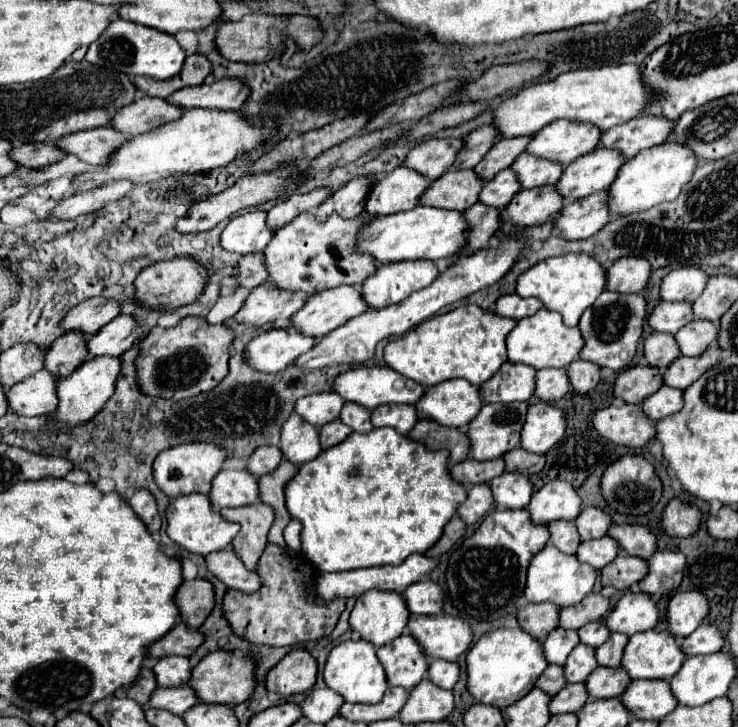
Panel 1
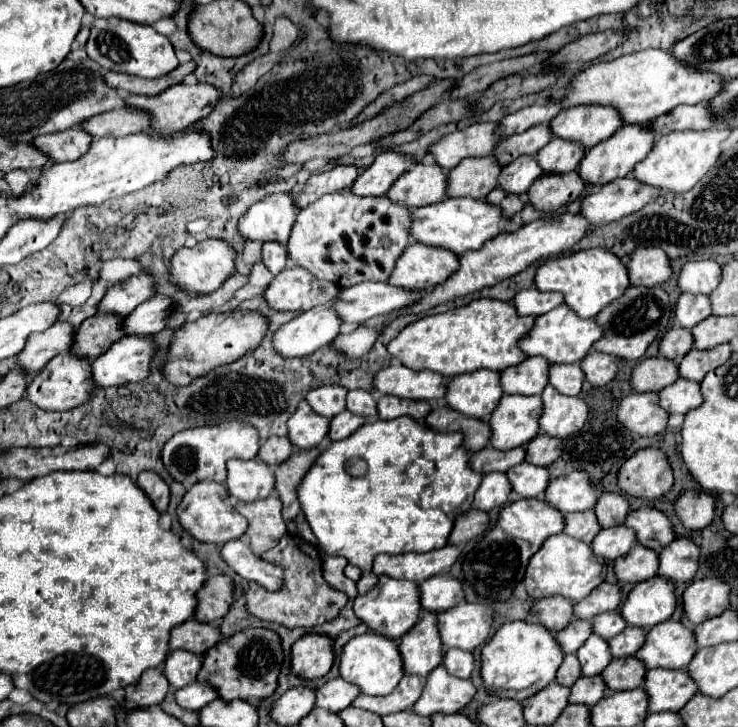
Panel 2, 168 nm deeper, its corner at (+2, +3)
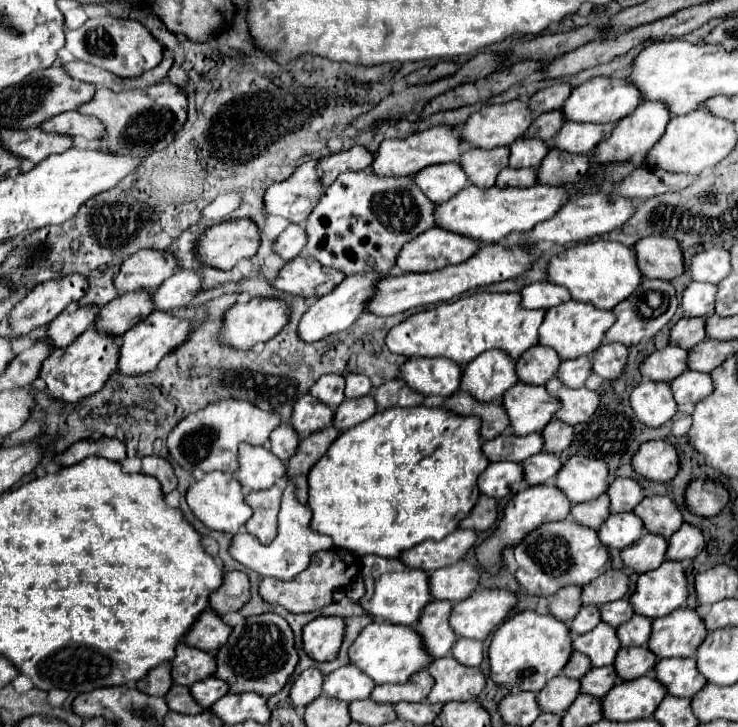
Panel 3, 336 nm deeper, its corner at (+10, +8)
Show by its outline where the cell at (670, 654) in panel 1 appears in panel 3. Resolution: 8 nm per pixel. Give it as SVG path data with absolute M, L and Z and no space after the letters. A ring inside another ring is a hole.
M679 608L665 618L653 620L653 632L647 646L657 654L657 658L695 658L697 648L701 646L701 640L705 640L705 636L707 628L703 624L703 618L697 616L693 608Z

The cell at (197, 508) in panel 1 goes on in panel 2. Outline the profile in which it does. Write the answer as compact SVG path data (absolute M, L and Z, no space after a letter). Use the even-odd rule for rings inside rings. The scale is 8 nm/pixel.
M201 481L189 487L189 491L183 495L181 503L177 505L177 517L181 527L193 535L201 543L211 543L211 541L233 541L239 539L245 529L247 529L247 519L241 517L233 509L233 501L225 489L223 483L213 483L213 481Z

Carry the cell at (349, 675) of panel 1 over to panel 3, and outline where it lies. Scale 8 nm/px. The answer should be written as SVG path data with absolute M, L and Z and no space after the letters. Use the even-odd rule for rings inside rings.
M371 622L369 626L363 628L363 632L357 636L353 646L349 648L349 658L365 674L369 674L377 684L385 684L385 682L403 684L415 672L429 668L429 664L433 662L433 656L423 646L425 646L423 638L413 626Z

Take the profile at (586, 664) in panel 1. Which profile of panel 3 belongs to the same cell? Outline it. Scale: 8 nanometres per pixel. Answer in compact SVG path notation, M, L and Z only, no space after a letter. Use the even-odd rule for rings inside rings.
M601 622L591 632L585 632L573 640L573 648L587 654L593 666L607 666L615 662L615 654L621 648L617 630L611 624Z

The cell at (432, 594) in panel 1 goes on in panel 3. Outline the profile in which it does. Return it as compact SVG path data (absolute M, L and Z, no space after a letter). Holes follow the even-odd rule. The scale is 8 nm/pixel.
M457 562L453 566L445 566L441 570L431 572L429 578L431 594L437 600L461 602L477 588L479 576L481 576L481 568L469 562Z

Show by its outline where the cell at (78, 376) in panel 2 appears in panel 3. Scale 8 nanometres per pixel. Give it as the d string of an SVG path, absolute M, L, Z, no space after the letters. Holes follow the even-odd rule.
M89 328L83 336L73 340L67 348L57 348L43 362L41 378L47 382L47 392L63 402L79 402L95 394L113 372L117 372L117 352L121 348L121 338Z

